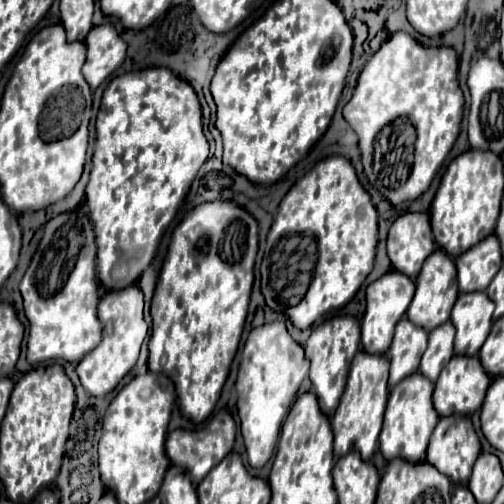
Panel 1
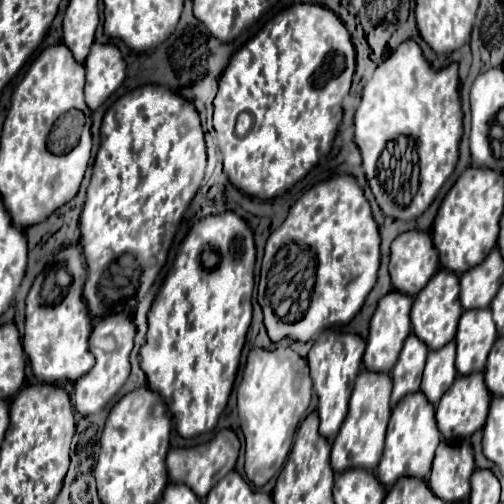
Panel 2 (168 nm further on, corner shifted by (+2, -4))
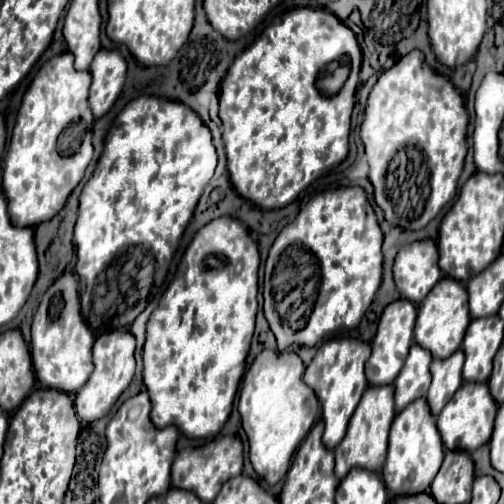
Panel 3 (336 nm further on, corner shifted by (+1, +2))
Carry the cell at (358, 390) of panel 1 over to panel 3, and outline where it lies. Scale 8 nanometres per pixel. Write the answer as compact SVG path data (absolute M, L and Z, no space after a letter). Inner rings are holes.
M370 386L364 392L364 396L348 424L348 432L346 432L344 440L334 450L338 480L344 480L344 474L348 474L348 470L356 468L356 466L372 470L372 472L382 470L382 464L386 460L386 450L388 450L388 432L390 432L394 416L396 416L396 412L394 412L394 402L392 402L392 386Z

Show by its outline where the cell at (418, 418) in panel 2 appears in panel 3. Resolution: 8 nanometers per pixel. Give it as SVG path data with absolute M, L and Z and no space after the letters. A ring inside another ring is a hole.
M424 398L406 406L392 424L390 430L390 446L388 458L382 468L382 478L388 486L390 496L408 496L426 492L432 484L432 478L438 474L440 464L444 460L444 444L440 432L436 430L436 418L430 414Z

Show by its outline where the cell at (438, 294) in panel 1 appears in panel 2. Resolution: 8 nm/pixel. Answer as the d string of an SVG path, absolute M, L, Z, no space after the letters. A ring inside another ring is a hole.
M441 268L439 272L435 272L435 276L431 276L431 284L427 284L427 288L423 288L423 292L419 292L419 296L415 296L413 300L411 308L413 334L419 340L423 340L431 350L437 350L455 338L461 312L463 308L459 304L459 276L455 276L455 272L447 272L445 268Z

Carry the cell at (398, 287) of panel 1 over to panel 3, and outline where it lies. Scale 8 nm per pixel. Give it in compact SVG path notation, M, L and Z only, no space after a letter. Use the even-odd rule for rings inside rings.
M396 300L386 306L378 322L378 332L372 340L372 356L366 362L366 378L370 386L388 386L396 380L396 374L400 374L408 350L414 344L414 322L416 322L416 306L412 302Z

